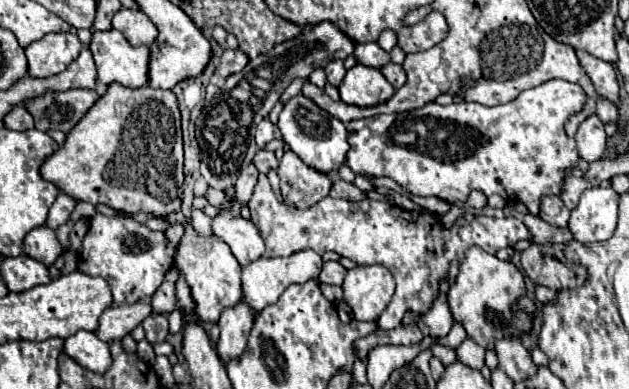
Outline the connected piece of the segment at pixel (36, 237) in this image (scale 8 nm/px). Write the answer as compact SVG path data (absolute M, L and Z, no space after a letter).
M34 228L26 234L24 238L24 254L46 264L52 266L54 260L60 256L60 244L56 240L56 232L52 228Z

